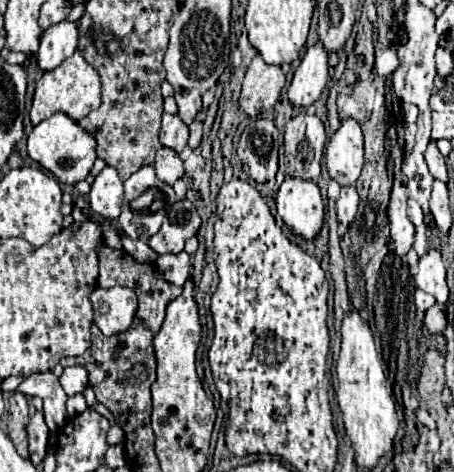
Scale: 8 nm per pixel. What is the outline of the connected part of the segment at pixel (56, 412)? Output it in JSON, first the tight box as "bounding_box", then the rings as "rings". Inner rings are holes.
{"bounding_box":[19,372,67,430],"rings":[[[41,372],[41,374],[33,374],[29,378],[25,378],[19,388],[19,392],[23,392],[25,396],[39,396],[43,398],[45,404],[45,422],[49,426],[49,430],[61,428],[67,420],[67,412],[65,412],[65,402],[67,402],[67,394],[63,392],[59,378],[53,376],[53,372]]]}

